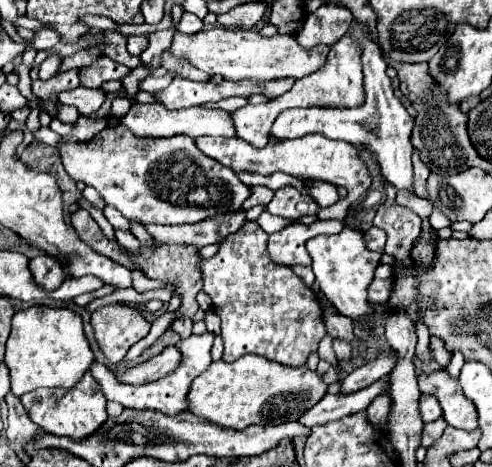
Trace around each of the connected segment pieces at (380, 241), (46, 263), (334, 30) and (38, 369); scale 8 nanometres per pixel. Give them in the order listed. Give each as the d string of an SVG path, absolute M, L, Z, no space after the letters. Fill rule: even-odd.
M370 227L366 233L364 233L364 243L370 251L378 251L382 253L384 251L384 243L386 243L386 233L378 227Z
M38 255L34 259L30 259L30 271L34 281L46 291L52 293L54 289L58 289L64 283L64 267L60 261L56 261L50 255Z
M324 3L306 17L296 41L304 49L312 49L316 45L334 45L348 33L352 19L354 17L346 7Z
M32 305L16 311L4 355L4 363L10 369L12 393L16 397L40 387L74 387L88 371L90 361L94 361L94 355L84 337L78 313L66 307L46 305Z

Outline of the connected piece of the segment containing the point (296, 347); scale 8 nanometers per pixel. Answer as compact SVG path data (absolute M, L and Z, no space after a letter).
M246 221L236 233L220 241L218 253L214 257L200 259L204 291L212 297L212 307L222 319L222 339L224 339L222 359L226 363L232 363L246 353L254 353L288 367L302 367L308 355L318 349L318 343L326 335L324 315L314 291L306 287L290 267L276 265L268 259L266 241L268 233L262 231L256 221Z

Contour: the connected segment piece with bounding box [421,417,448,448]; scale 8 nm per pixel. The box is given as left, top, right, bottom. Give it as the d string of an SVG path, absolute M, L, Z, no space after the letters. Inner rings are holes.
M438 417L438 419L432 421L432 423L426 423L424 429L422 429L421 445L425 448L430 447L434 439L439 439L440 436L442 436L447 426L448 424L443 417Z

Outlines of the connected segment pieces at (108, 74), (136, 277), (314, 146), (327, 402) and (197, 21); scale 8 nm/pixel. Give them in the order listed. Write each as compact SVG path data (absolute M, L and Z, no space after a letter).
M102 55L98 61L94 61L88 67L80 69L80 83L86 87L100 87L104 81L110 79L124 79L130 75L130 69L114 63L112 59L108 59L106 55Z
M132 269L132 287L138 293L144 293L144 291L150 291L150 289L156 289L156 287L168 287L168 285L162 283L162 281L148 279L140 269Z
M320 133L304 135L300 139L268 141L268 145L262 149L256 149L254 145L250 145L248 141L244 141L240 137L198 137L196 147L204 155L230 167L234 173L248 171L248 173L258 173L258 175L270 175L274 171L282 171L282 173L288 173L296 179L328 181L332 185L346 187L347 197L345 199L317 211L316 215L321 220L337 219L342 221L351 205L360 200L364 191L370 187L370 173L368 173L366 165L360 161L356 149L346 141L332 141L332 139L320 137Z
M382 377L374 385L350 395L324 395L312 409L304 411L298 421L302 425L314 427L314 425L324 425L330 421L338 421L346 415L364 411L376 399L376 395L380 395L386 389L386 385L388 385L388 377Z
M184 13L180 23L178 23L178 31L180 33L198 33L202 29L202 19L196 17L194 13Z

